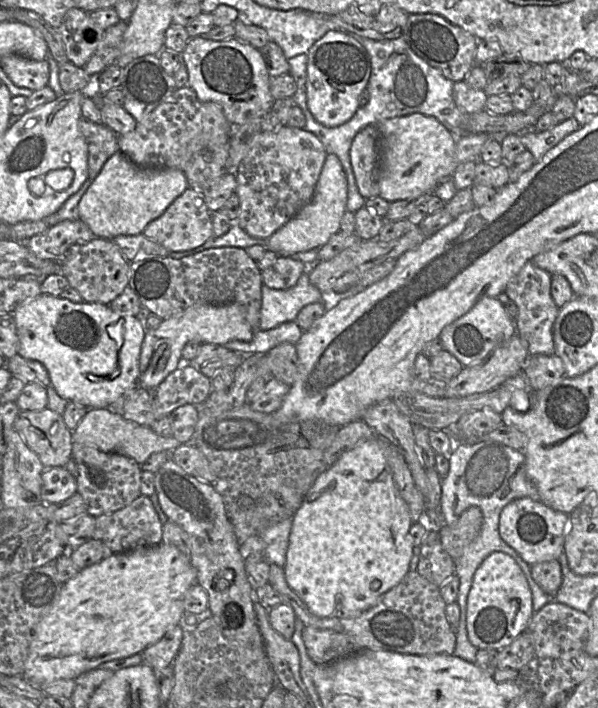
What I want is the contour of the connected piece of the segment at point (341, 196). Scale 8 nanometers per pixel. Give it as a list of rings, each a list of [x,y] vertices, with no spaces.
[[[327,154],[312,198],[282,227],[266,239],[266,249],[280,256],[319,249],[335,233],[340,231],[341,218],[346,211],[348,186],[345,172],[335,154]]]

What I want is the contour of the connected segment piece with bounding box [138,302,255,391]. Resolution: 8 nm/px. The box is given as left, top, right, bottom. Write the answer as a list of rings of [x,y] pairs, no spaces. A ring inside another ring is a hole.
[[[237,302],[223,305],[195,305],[173,317],[162,320],[160,325],[146,331],[140,354],[138,386],[148,391],[157,387],[172,371],[182,364],[182,350],[190,341],[224,345],[229,341],[250,341],[255,331],[247,322],[245,307]]]

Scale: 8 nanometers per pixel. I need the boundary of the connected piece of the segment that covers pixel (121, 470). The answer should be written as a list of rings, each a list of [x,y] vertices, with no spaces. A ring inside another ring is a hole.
[[[80,443],[72,444],[71,458],[76,464],[77,490],[83,497],[86,513],[93,517],[118,511],[140,496],[140,465],[118,453],[103,452]]]

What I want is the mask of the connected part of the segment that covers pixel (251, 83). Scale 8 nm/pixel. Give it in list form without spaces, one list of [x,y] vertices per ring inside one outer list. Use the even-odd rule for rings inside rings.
[[[193,37],[189,39],[181,56],[188,72],[188,87],[195,91],[200,101],[218,104],[230,124],[242,125],[251,119],[263,119],[269,112],[274,101],[270,92],[271,77],[259,49],[237,38],[214,41]]]

